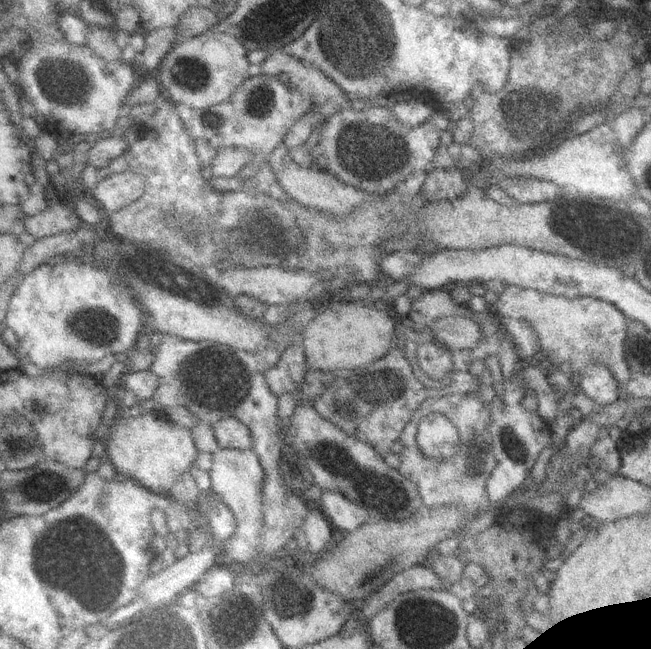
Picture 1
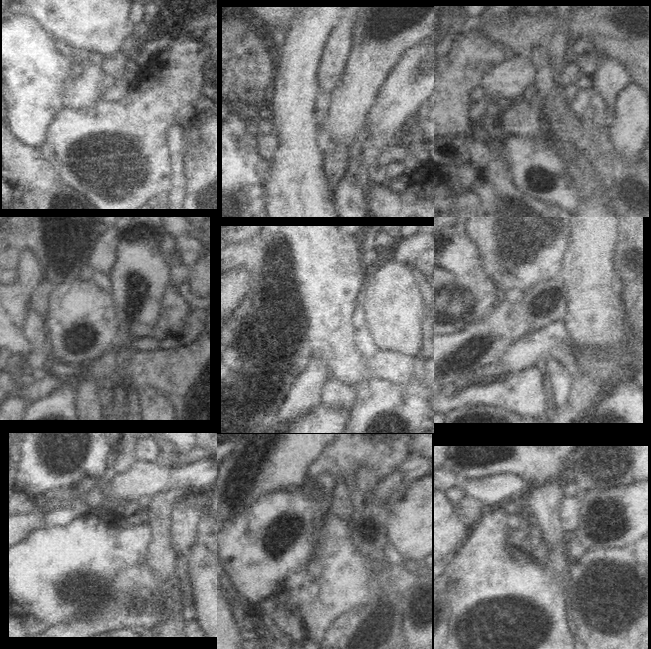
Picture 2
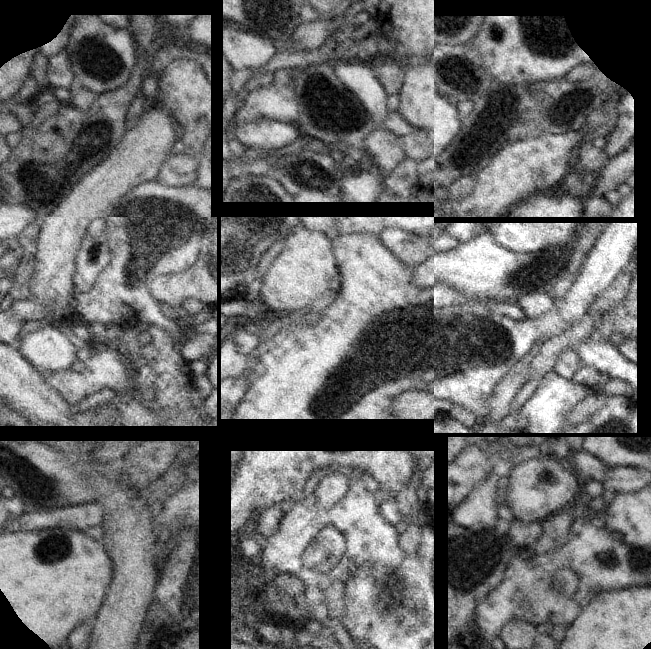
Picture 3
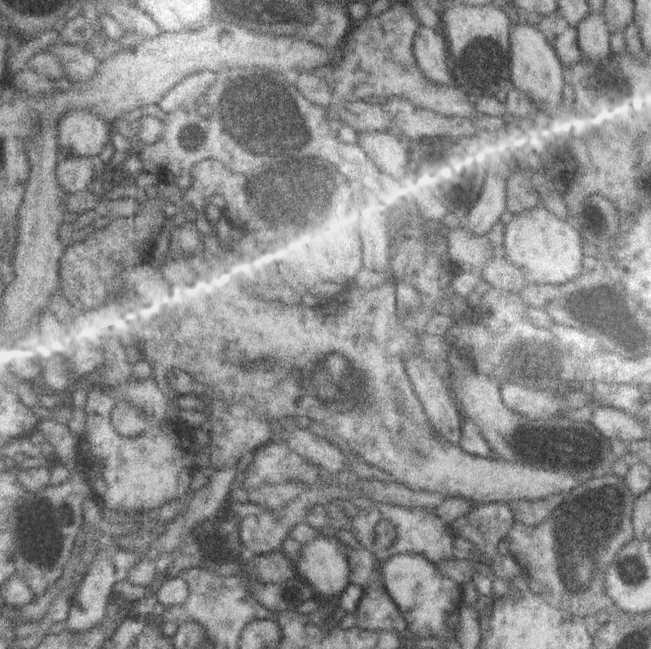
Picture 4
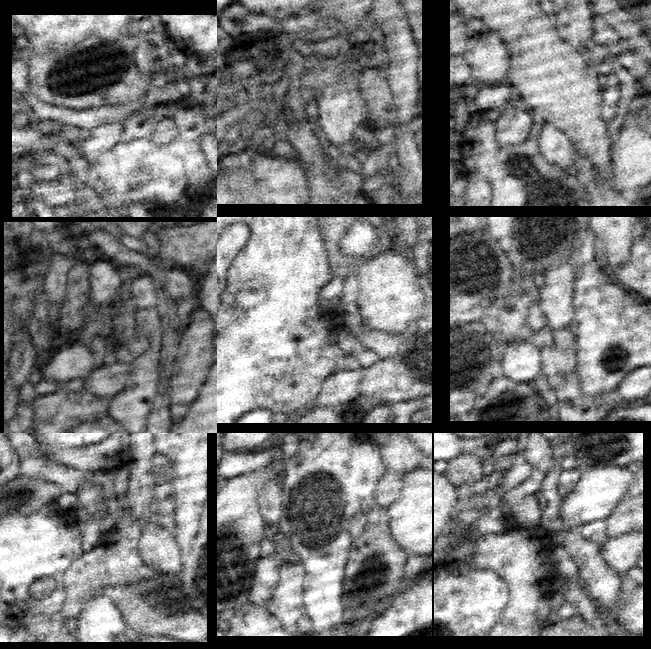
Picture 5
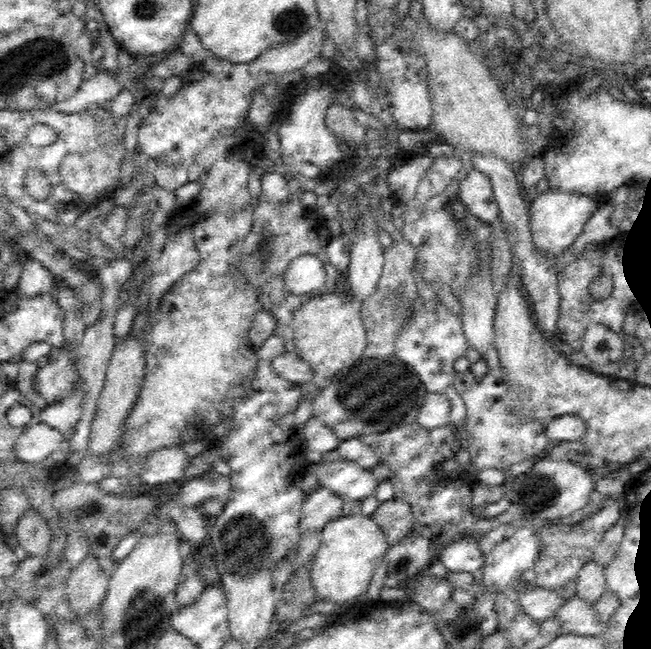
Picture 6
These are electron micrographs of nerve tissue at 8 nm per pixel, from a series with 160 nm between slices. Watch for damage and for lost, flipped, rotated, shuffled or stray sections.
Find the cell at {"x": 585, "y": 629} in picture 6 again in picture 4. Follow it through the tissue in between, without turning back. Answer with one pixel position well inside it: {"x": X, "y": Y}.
{"x": 618, "y": 11}

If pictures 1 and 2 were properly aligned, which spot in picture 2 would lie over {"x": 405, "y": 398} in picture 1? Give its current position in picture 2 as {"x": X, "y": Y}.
{"x": 458, "y": 248}

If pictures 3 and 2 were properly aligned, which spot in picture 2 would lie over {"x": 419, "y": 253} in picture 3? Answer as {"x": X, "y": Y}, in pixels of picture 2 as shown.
{"x": 325, "y": 414}

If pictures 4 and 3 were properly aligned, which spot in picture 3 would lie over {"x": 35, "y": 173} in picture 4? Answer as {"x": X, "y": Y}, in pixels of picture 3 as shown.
{"x": 57, "y": 419}

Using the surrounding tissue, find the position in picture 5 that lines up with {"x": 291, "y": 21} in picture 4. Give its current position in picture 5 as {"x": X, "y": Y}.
{"x": 640, "y": 242}

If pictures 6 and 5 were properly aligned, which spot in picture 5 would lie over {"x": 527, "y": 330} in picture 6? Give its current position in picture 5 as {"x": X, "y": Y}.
{"x": 607, "y": 282}

